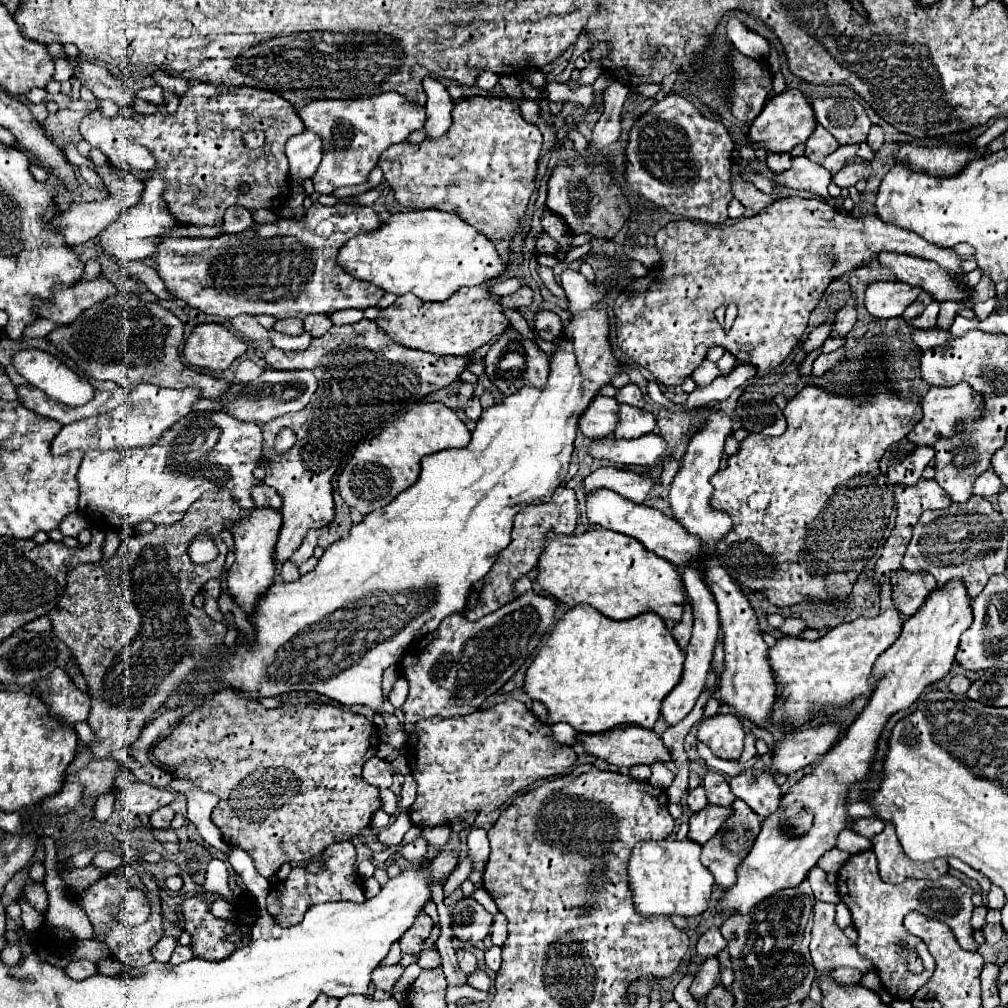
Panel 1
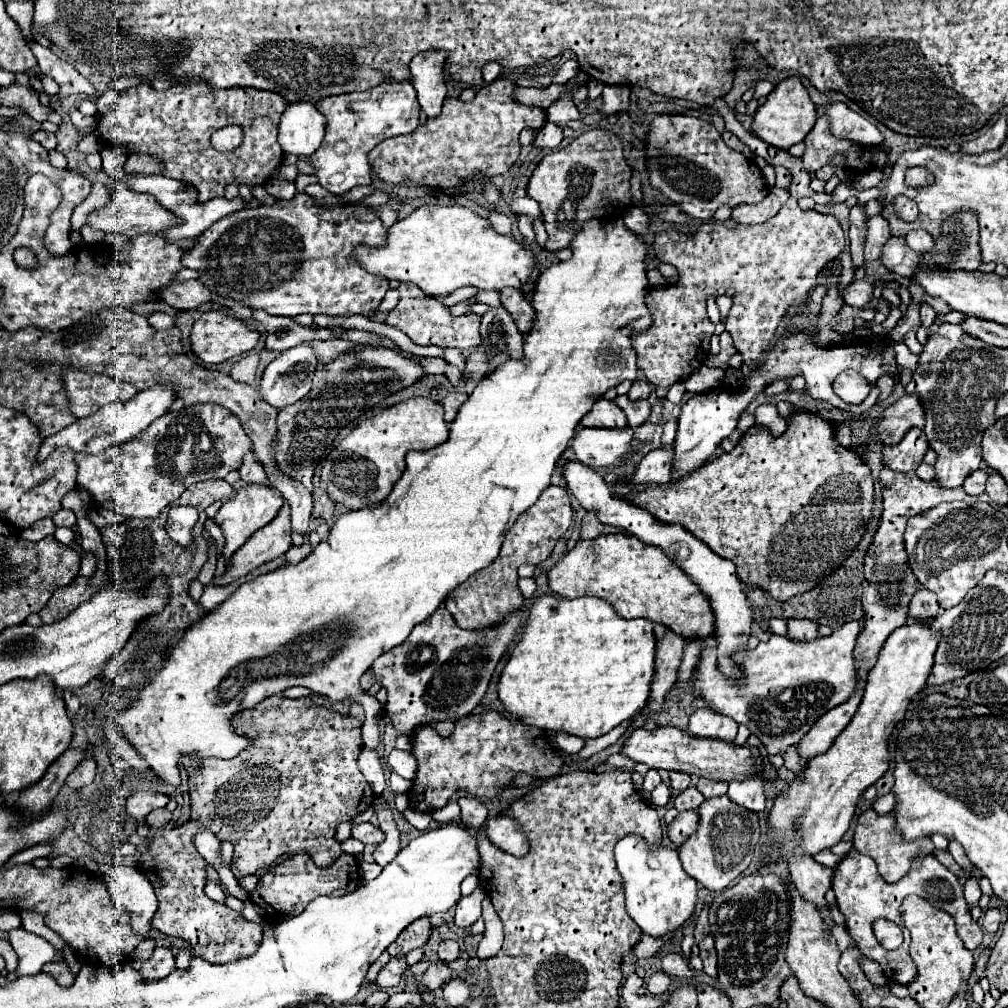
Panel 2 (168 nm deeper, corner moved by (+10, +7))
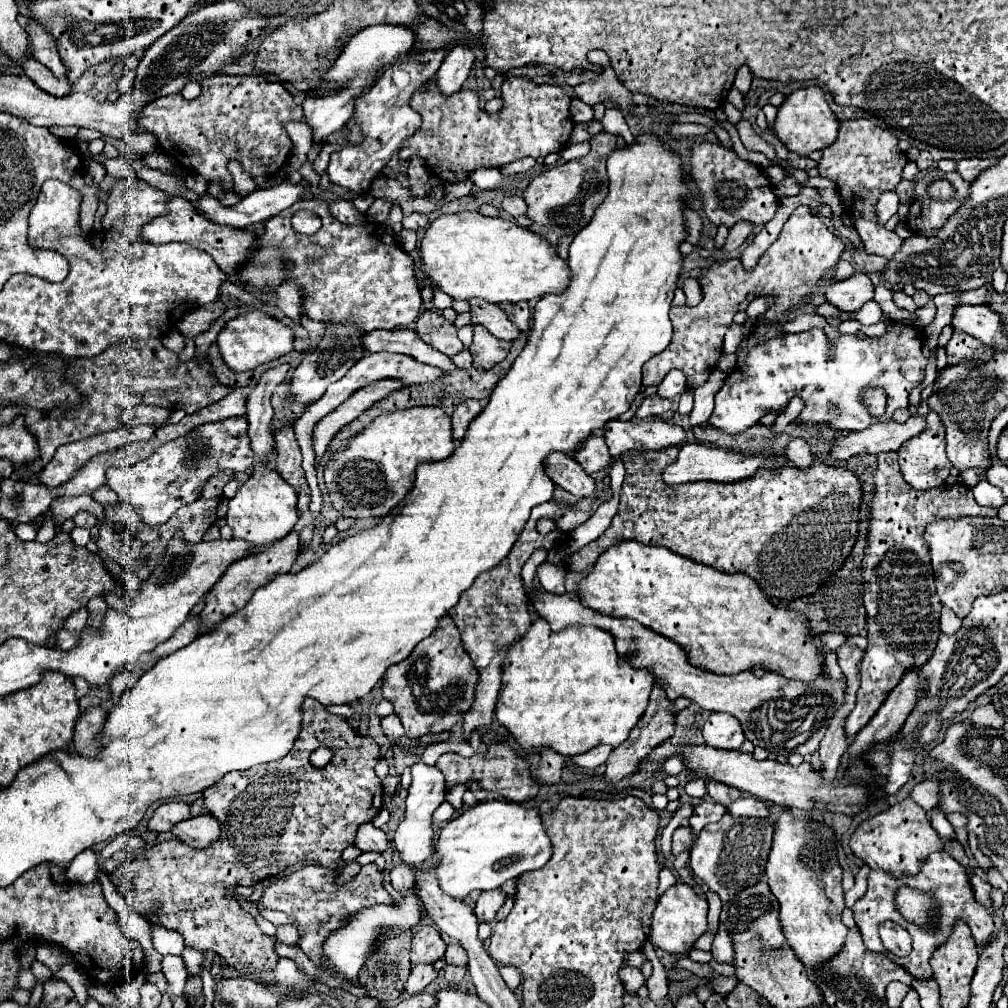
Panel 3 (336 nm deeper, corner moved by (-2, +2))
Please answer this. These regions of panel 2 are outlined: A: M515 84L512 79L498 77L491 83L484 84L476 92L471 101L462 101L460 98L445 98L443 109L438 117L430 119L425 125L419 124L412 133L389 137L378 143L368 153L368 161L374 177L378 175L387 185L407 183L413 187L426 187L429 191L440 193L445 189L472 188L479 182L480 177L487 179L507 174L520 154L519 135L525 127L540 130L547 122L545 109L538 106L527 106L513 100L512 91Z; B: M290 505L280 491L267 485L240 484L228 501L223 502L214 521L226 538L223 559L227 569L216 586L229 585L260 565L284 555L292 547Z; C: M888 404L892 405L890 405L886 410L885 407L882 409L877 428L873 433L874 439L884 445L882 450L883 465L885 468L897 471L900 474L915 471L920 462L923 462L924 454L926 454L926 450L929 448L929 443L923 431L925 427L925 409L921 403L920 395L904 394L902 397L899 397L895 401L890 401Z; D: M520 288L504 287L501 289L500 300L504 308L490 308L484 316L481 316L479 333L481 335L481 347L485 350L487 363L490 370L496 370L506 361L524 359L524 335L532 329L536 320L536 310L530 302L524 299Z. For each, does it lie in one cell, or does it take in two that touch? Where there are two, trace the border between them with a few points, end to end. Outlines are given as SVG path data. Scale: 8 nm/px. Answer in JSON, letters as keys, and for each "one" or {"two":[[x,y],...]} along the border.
{"A":"one","B":{"two":[[286,501],[279,507],[276,514],[231,556],[228,566]]},"C":{"two":[[922,430],[919,427],[913,427],[895,444],[886,444],[884,446]]},"D":{"two":[[504,307],[513,321],[523,335]]}}

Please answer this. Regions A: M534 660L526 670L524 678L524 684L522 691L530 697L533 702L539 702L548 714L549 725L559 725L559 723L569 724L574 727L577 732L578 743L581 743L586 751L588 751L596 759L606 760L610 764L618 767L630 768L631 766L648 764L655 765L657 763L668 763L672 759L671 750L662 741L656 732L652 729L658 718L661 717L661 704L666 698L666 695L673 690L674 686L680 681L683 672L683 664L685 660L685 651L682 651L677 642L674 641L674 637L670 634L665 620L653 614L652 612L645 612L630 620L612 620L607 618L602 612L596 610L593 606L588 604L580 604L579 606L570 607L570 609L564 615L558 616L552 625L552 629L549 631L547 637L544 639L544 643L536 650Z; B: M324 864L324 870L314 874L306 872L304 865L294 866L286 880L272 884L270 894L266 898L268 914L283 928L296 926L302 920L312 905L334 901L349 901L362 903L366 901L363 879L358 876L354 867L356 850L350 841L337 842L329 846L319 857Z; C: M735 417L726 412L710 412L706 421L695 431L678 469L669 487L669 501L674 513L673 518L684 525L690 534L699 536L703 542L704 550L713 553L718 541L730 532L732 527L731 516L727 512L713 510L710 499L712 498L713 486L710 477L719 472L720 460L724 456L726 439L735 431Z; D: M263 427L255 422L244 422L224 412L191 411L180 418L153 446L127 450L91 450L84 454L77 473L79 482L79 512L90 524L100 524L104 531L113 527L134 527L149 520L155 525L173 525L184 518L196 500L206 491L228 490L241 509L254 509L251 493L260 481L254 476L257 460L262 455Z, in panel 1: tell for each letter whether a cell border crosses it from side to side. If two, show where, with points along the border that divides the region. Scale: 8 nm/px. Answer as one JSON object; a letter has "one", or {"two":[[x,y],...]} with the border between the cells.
{"A":{"two":[[651,729],[635,724],[627,724],[602,733],[577,733]]},"B":"one","C":"one","D":"one"}

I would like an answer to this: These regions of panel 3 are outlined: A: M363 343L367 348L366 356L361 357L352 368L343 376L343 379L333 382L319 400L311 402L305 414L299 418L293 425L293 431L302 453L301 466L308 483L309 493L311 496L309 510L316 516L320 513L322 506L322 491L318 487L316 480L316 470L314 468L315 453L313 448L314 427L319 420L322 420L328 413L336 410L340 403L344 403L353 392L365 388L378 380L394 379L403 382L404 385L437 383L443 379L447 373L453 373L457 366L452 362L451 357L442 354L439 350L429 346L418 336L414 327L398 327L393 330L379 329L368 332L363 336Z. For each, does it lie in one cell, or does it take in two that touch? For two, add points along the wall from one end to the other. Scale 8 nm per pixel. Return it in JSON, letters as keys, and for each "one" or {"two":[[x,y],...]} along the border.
{"A":{"two":[[367,353],[382,350],[405,353],[423,363],[437,366],[446,373]]}}

